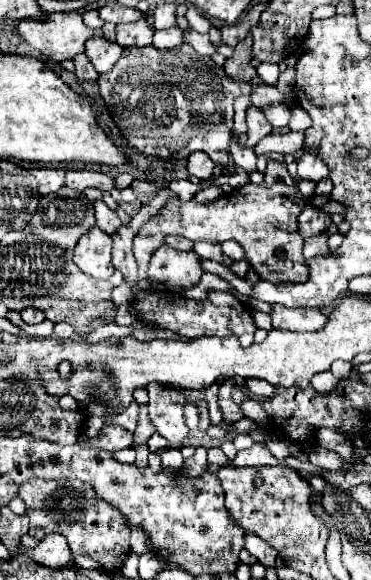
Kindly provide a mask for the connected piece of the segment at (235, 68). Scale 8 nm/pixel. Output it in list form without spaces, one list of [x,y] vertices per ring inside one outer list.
[[[247,36],[243,42],[239,42],[235,46],[233,56],[225,62],[225,72],[235,78],[235,80],[243,80],[243,82],[253,82],[259,84],[259,76],[255,72],[255,68],[247,68],[249,60],[251,60],[251,48],[253,48],[253,36]]]

